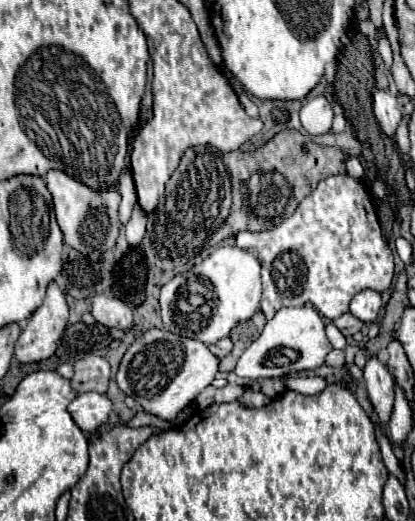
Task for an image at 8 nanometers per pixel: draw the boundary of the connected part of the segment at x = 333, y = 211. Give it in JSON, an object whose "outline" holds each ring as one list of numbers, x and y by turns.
{"outline":[[332,175,318,183,318,187,296,207,284,223,268,231,238,231,236,245,254,253,262,265,262,311,266,319,274,317,282,307,300,307,312,303,314,309,326,317,336,319,348,311,352,297,362,289,386,291,394,275,394,257,388,243,382,237,380,223,368,191,360,181,350,175]]}

